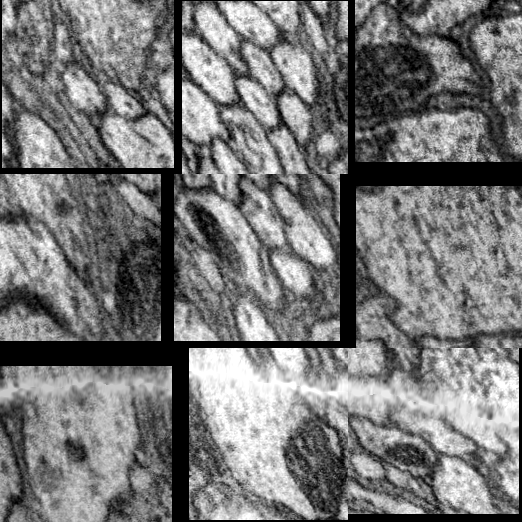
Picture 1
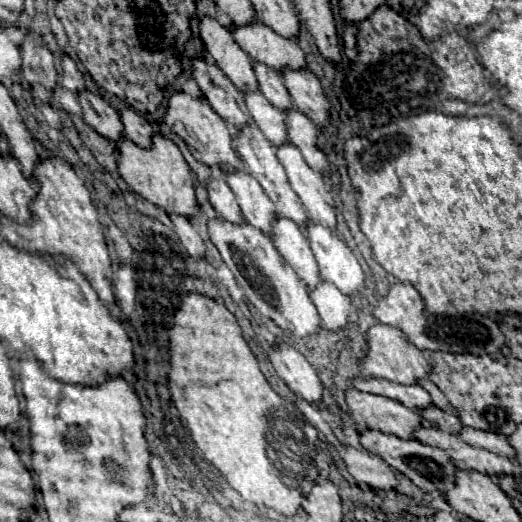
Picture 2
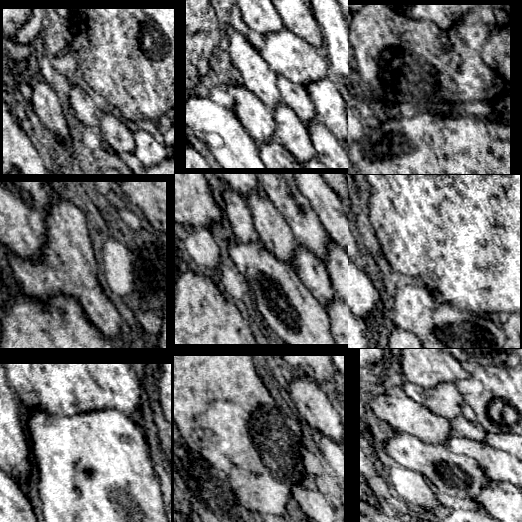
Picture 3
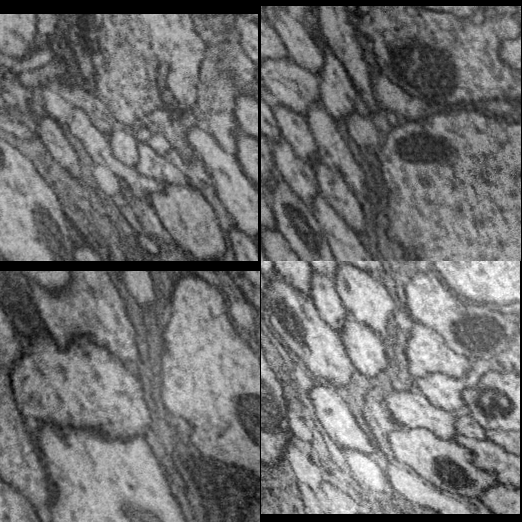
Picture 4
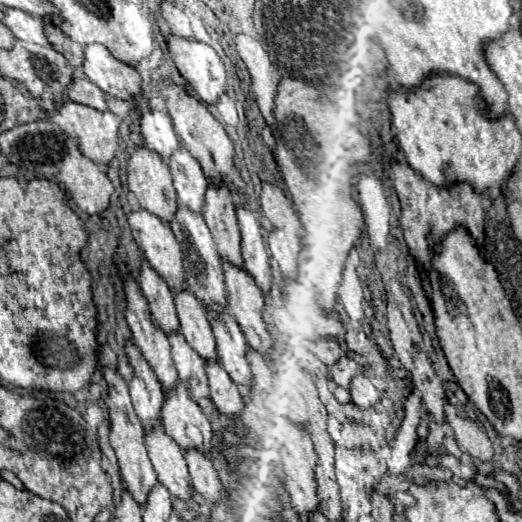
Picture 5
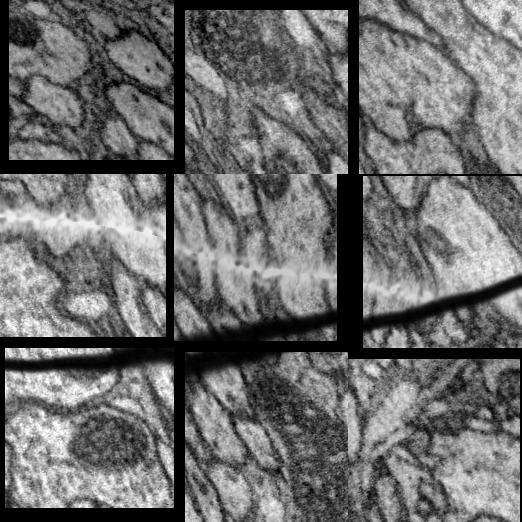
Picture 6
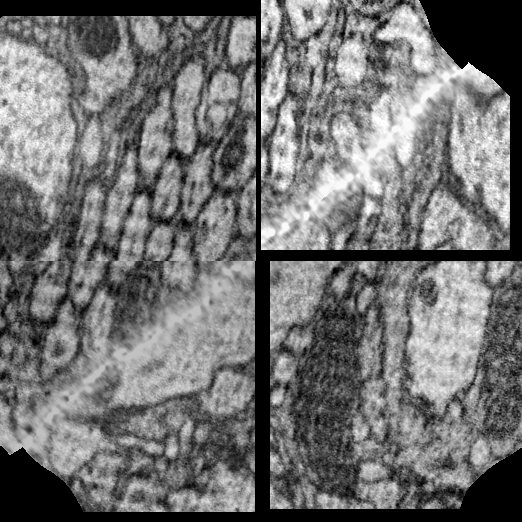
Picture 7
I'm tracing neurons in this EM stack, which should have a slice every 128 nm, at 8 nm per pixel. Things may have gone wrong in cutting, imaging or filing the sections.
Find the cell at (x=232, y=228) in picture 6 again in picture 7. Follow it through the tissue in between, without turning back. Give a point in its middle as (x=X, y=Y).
(x=283, y=144)

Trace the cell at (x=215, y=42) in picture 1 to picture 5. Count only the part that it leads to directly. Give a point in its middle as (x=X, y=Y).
(x=224, y=392)

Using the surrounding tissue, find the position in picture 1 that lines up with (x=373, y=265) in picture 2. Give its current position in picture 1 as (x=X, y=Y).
(x=373, y=278)

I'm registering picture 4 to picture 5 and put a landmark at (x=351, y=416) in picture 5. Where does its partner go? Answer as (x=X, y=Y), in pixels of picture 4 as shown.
(x=142, y=130)

